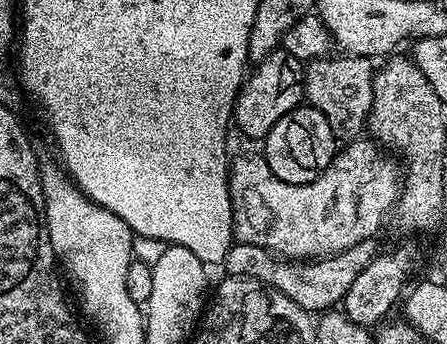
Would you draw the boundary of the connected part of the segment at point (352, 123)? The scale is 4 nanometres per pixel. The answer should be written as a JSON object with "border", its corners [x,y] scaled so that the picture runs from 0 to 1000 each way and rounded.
{"border":[[[783,160],[711,166],[707,177],[685,180],[678,203],[678,276],[685,302],[727,334],[752,401],[794,404],[821,372],[843,209],[841,192],[830,189],[837,189],[832,169]]]}

